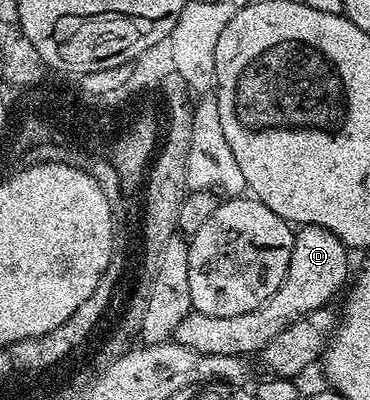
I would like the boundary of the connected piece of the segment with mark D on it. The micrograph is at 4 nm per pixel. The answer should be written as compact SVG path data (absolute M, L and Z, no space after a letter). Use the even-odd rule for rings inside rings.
M315 225L301 226L294 235L292 255L282 286L267 299L265 305L253 309L251 313L227 317L191 311L187 317L180 319L180 327L176 327L173 340L204 355L245 358L246 353L261 354L263 347L272 343L272 339L276 339L280 331L292 327L292 323L306 320L307 315L312 311L327 308L331 304L330 300L338 292L339 294L343 292L351 276L349 256L351 257L351 254L346 244L336 235L332 235L332 231ZM342 284L344 284L343 289Z

